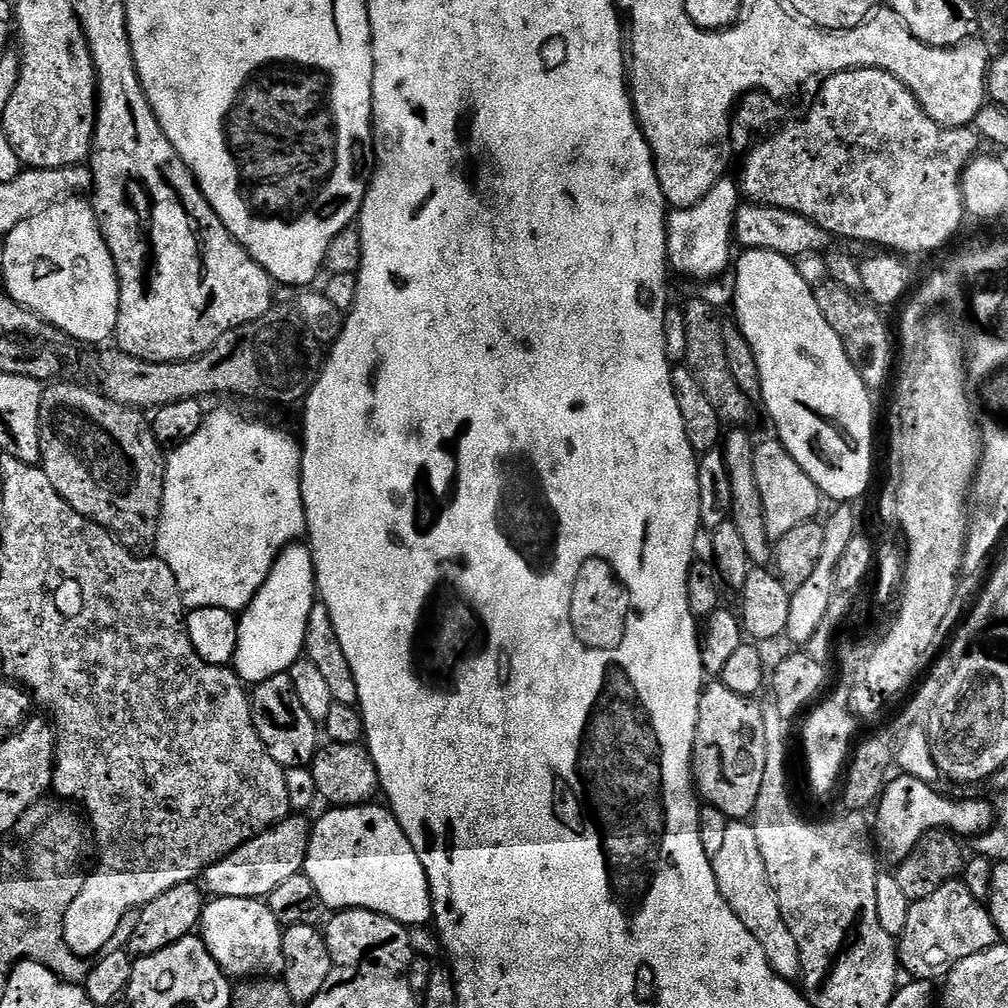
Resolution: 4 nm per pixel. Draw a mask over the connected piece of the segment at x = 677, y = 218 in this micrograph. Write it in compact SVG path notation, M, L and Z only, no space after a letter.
M735 179L717 182L714 190L689 208L677 208L668 214L668 262L673 273L681 272L697 282L725 275L734 260L736 215L742 203L742 189Z

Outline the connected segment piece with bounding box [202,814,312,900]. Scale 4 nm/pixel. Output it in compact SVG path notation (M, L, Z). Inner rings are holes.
M292 814L281 820L262 834L250 838L238 850L234 850L217 864L212 864L202 874L202 884L209 897L215 898L267 898L282 882L301 875L308 853L308 843L312 837L310 820L307 815Z

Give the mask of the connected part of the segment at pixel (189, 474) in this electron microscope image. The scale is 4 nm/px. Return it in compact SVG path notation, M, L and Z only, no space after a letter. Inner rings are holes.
M232 408L207 413L202 430L190 442L177 444L167 453L164 470L164 507L155 551L174 570L185 609L218 606L237 614L258 594L274 562L290 544L308 531L300 485L301 445L288 432L251 420Z

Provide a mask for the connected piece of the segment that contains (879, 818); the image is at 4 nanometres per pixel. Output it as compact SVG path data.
M899 773L885 784L883 795L877 801L874 813L876 818L872 820L873 843L878 851L879 857L888 863L889 867L895 868L910 856L912 850L917 846L917 842L925 836L926 833L932 831L941 831L946 829L953 835L965 838L964 836L977 837L981 832L987 832L996 822L996 810L990 803L984 800L952 800L940 794L933 785L925 782L925 780L914 778L913 775Z

